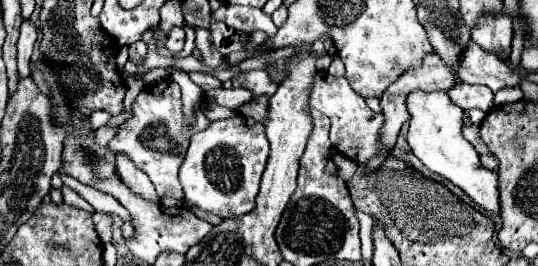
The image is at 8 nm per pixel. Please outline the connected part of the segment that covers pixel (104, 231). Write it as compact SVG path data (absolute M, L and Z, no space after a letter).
M94 213L94 225L96 225L100 239L104 243L108 243L112 239L112 217L104 215L104 213Z

